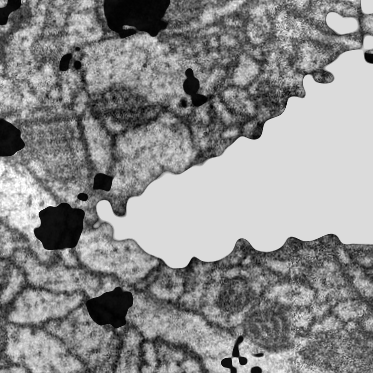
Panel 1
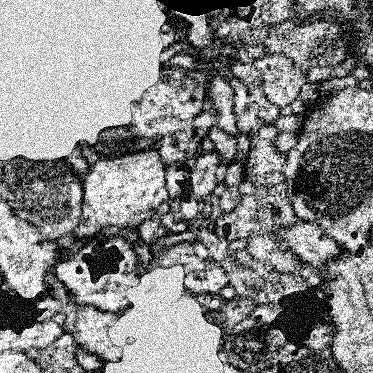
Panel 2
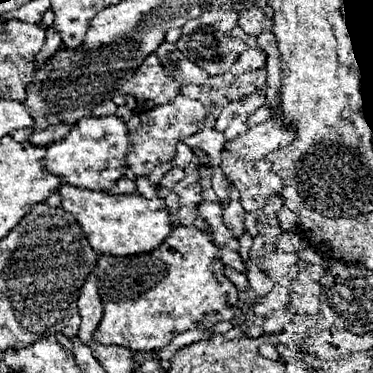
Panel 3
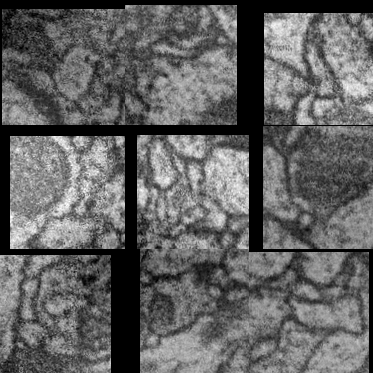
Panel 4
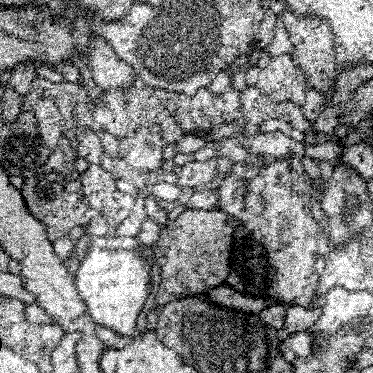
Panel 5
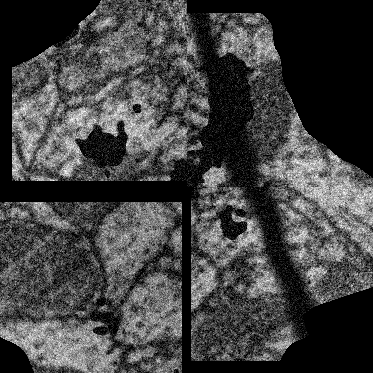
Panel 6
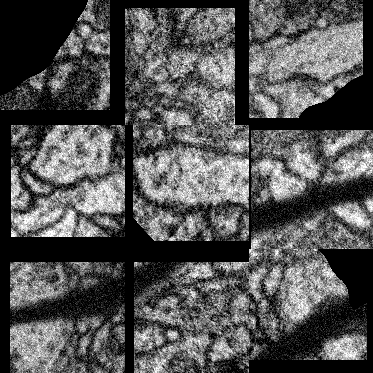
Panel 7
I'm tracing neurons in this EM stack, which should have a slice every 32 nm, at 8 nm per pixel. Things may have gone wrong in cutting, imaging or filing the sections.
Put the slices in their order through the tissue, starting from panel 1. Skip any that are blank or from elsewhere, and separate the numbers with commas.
1, 7, 5, 2, 4, 6, 3

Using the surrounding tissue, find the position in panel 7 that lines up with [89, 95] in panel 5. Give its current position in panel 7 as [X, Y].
[221, 290]

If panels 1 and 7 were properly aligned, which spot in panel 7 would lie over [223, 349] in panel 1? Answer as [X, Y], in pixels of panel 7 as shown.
[320, 49]

